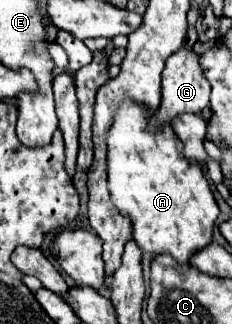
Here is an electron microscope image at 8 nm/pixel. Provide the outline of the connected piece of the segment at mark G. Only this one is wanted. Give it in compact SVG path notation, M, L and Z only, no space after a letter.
M180 49L178 53L174 53L174 57L168 57L166 67L162 71L162 103L160 109L156 113L156 121L154 127L158 131L164 131L166 125L172 125L174 117L180 117L184 113L194 113L200 115L204 107L208 107L208 95L210 95L210 83L206 81L200 63L198 63L198 55L194 51L188 49Z

